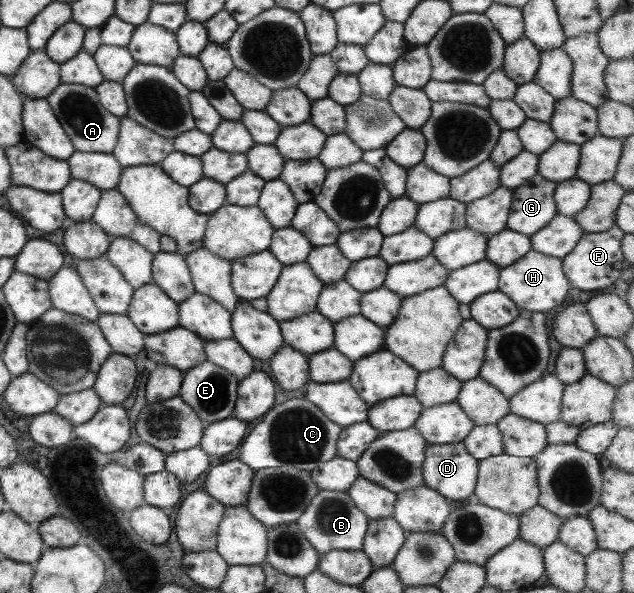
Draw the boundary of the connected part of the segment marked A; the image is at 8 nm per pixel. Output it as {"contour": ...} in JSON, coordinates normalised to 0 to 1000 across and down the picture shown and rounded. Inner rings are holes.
{"contour":[[[93,142],[84,155],[71,165],[80,187],[103,228],[109,233],[117,255],[131,258],[159,256],[177,258],[188,223],[188,199],[175,194],[156,174],[147,148],[121,142]]]}

